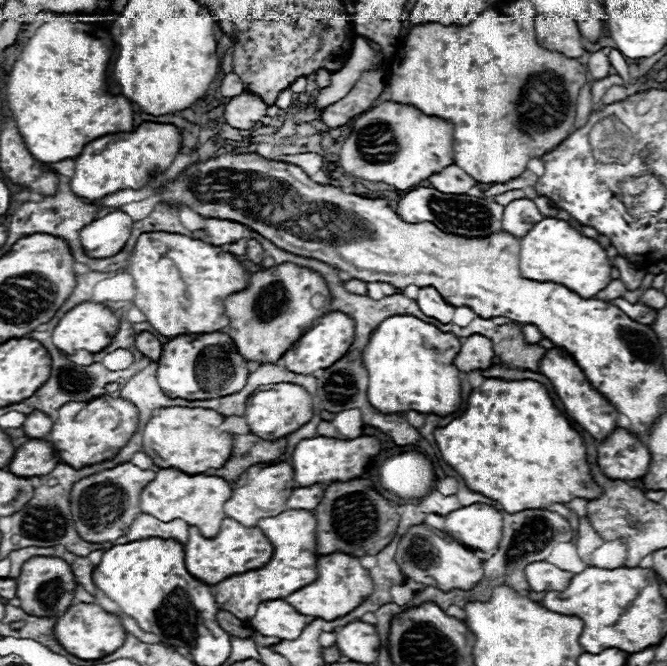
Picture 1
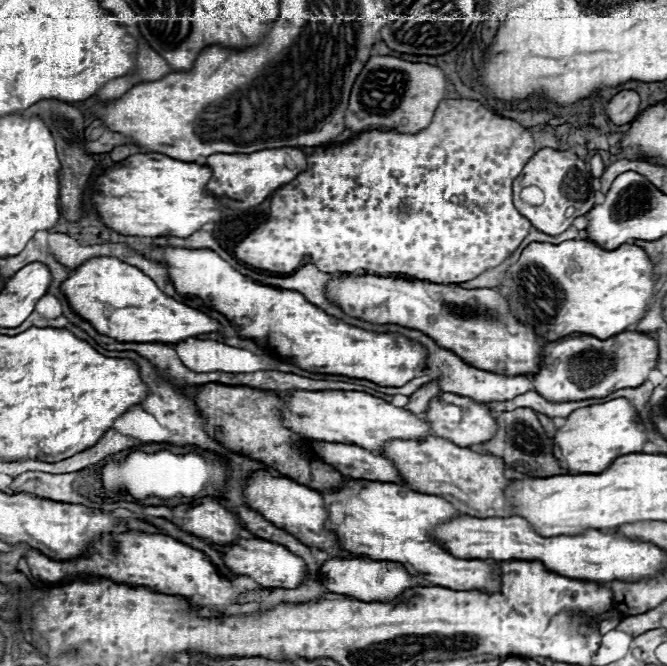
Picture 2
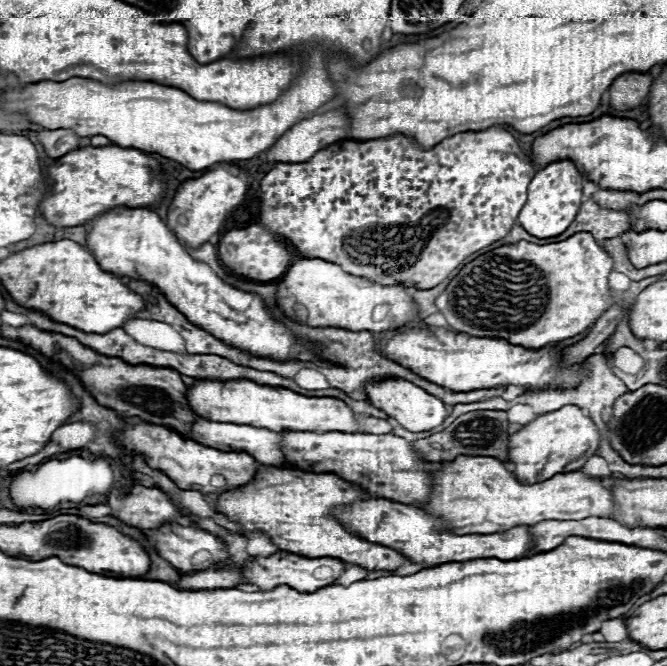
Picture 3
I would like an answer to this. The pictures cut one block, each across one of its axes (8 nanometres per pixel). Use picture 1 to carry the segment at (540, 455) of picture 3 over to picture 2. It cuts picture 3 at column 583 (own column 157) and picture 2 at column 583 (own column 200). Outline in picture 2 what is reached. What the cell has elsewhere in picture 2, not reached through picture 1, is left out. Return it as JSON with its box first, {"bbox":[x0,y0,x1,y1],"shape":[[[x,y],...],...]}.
{"bbox":[554,398,648,474],"shape":[[[616,398],[604,404],[594,404],[574,410],[566,418],[566,424],[558,428],[554,436],[554,446],[556,446],[554,454],[560,466],[566,466],[566,470],[570,472],[598,474],[606,470],[616,458],[642,452],[646,442],[648,442],[646,426],[638,422],[634,406],[624,398]]]}

